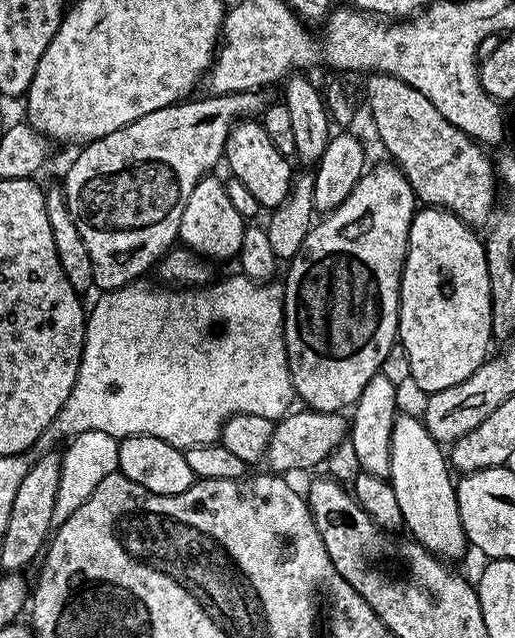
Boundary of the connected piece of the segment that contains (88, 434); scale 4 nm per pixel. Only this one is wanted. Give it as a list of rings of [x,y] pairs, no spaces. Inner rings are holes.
[[[235,272],[232,278],[223,278],[212,281],[210,284],[204,284],[198,288],[163,288],[167,290],[154,290],[151,286],[139,286],[143,284],[132,284],[130,286],[122,286],[116,290],[108,290],[100,293],[99,299],[95,302],[95,307],[90,307],[89,313],[86,315],[87,331],[85,332],[85,340],[83,342],[83,355],[81,356],[81,364],[77,372],[77,380],[73,384],[73,392],[69,392],[69,400],[65,400],[65,404],[61,408],[61,412],[51,423],[49,428],[45,428],[45,432],[41,432],[41,436],[36,440],[33,447],[36,455],[45,454],[56,449],[55,445],[58,442],[63,442],[66,438],[71,438],[74,434],[79,434],[67,446],[67,451],[62,451],[61,454],[61,484],[57,484],[57,500],[53,504],[53,527],[58,528],[61,524],[65,524],[65,520],[69,520],[69,516],[73,516],[73,512],[77,512],[77,508],[81,508],[81,504],[85,504],[85,500],[89,500],[89,496],[93,496],[93,491],[96,490],[97,484],[101,484],[101,480],[105,480],[105,476],[116,473],[119,468],[119,443],[120,440],[128,438],[129,436],[157,436],[157,440],[165,440],[165,444],[173,444],[177,449],[186,452],[189,448],[194,446],[209,446],[220,441],[223,425],[229,421],[234,414],[252,414],[253,416],[265,416],[272,420],[286,418],[289,411],[292,409],[291,402],[296,401],[295,389],[293,388],[293,380],[289,372],[289,364],[287,363],[287,349],[285,348],[285,336],[283,335],[283,288],[278,281],[272,280],[269,282],[257,283],[253,279],[249,279],[246,275]]]

